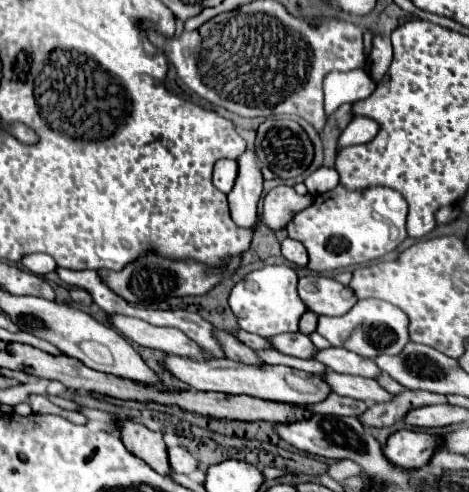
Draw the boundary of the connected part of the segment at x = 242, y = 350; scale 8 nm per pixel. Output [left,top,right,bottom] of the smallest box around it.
[214,331,260,365]

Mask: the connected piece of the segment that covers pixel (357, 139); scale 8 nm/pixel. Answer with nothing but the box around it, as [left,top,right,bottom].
[338,119,378,151]

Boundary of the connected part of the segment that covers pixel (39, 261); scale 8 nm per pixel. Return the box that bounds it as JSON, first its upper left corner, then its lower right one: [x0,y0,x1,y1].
[22,253,56,275]

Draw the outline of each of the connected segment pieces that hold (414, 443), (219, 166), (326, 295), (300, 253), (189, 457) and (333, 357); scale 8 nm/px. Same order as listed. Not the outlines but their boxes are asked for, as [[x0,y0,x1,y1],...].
[[384,429,440,469],[214,159,238,193],[298,275,358,317],[282,237,308,267],[168,447,198,475],[314,347,382,379]]

